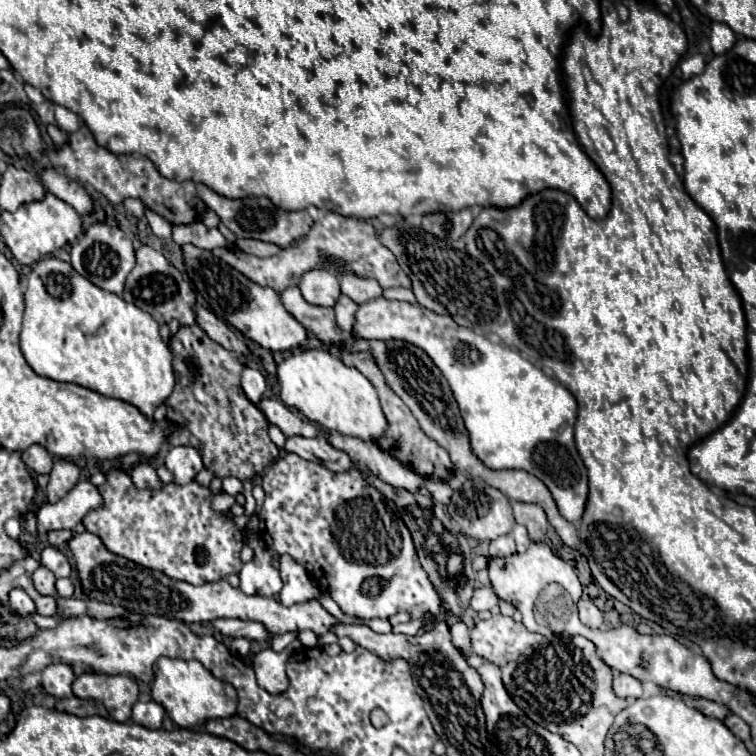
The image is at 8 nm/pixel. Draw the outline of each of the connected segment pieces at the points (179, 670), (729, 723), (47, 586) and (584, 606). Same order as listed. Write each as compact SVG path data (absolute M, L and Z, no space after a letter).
M160 657L158 661L156 679L152 683L152 699L166 709L166 715L172 719L174 725L184 729L204 727L206 721L210 719L232 717L236 715L236 705L238 705L236 689L216 679L198 661L182 661L170 657Z
M728 715L728 717L724 719L724 725L726 725L736 737L740 737L742 741L748 741L748 739L750 739L750 727L748 727L738 715Z
M44 565L34 571L34 587L40 595L56 597L56 577Z
M582 599L582 601L578 603L578 611L580 611L580 621L582 621L584 625L588 625L590 629L600 629L600 627L602 627L604 615L600 613L600 609L598 609L592 601Z

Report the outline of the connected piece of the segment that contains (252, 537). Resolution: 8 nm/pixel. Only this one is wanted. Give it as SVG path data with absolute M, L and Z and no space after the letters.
M248 533L246 543L254 549L254 559L244 563L240 571L240 591L246 595L274 597L282 591L282 579L278 569L272 567L270 551L256 533Z

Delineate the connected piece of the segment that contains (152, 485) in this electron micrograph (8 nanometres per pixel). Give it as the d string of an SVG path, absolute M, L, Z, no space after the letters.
M150 463L134 465L130 471L130 477L136 483L136 487L140 487L140 489L146 489L146 487L148 489L162 489L164 487L164 483L160 481L160 477L156 475L156 471Z

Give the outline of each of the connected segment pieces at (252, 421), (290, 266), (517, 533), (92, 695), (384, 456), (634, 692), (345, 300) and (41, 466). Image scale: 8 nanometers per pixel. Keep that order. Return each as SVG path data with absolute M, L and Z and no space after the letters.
M198 325L192 327L180 327L174 339L170 341L170 349L174 355L174 375L176 381L182 389L182 393L172 393L166 399L168 409L168 419L180 423L182 427L168 439L170 445L186 445L194 447L200 451L204 467L214 473L214 477L224 479L224 477L236 477L240 481L252 479L254 475L260 475L266 465L270 465L278 457L278 447L272 443L268 437L268 419L264 413L248 401L240 387L240 373L244 365L240 359L236 359L236 353L220 347L216 341L212 341Z
M328 213L320 219L316 219L310 233L298 245L282 249L274 257L260 259L260 257L248 255L244 251L236 251L236 247L218 247L218 249L214 249L214 255L218 259L222 259L224 263L228 263L230 267L234 267L236 271L240 271L242 275L246 275L248 279L252 279L254 283L260 283L262 287L272 287L278 293L282 293L286 287L298 285L300 275L304 271L310 271L310 269L316 269L316 267L326 267L320 259L322 255L332 255L332 257L344 259L352 273L376 279L382 289L410 287L408 277L404 275L404 271L400 271L400 265L396 263L396 257L392 255L392 251L388 251L380 243L374 227L366 221L362 221L362 219L344 217L344 215L338 215L338 213Z
M516 525L516 527L512 529L512 537L514 537L516 545L518 545L518 551L524 553L524 551L528 549L528 545L530 545L530 539L528 539L528 531L526 531L526 527L524 527L524 525Z
M86 673L74 679L72 691L80 699L104 703L114 721L130 721L132 705L138 701L138 683L128 675Z
M322 433L326 439L332 439L332 443L336 443L336 447L344 447L344 451L348 451L348 455L352 455L352 459L356 459L358 463L362 463L366 469L370 469L374 475L378 475L382 481L390 483L392 487L404 487L412 493L416 493L422 483L416 479L416 473L402 465L398 459L394 459L392 455L388 455L386 451L382 451L376 443L366 443L362 439L356 437L346 437L340 433Z
M622 673L614 679L614 691L616 691L616 695L620 695L624 699L638 699L638 697L642 697L642 683L638 679L634 679L632 675Z
M340 295L340 299L336 301L334 313L336 313L336 323L338 323L340 333L344 333L344 335L350 335L350 333L352 333L356 307L358 307L358 305L356 305L350 297L346 297L346 295Z
M40 445L28 447L22 453L22 461L26 463L28 469L32 469L36 473L50 473L52 471L52 455Z

